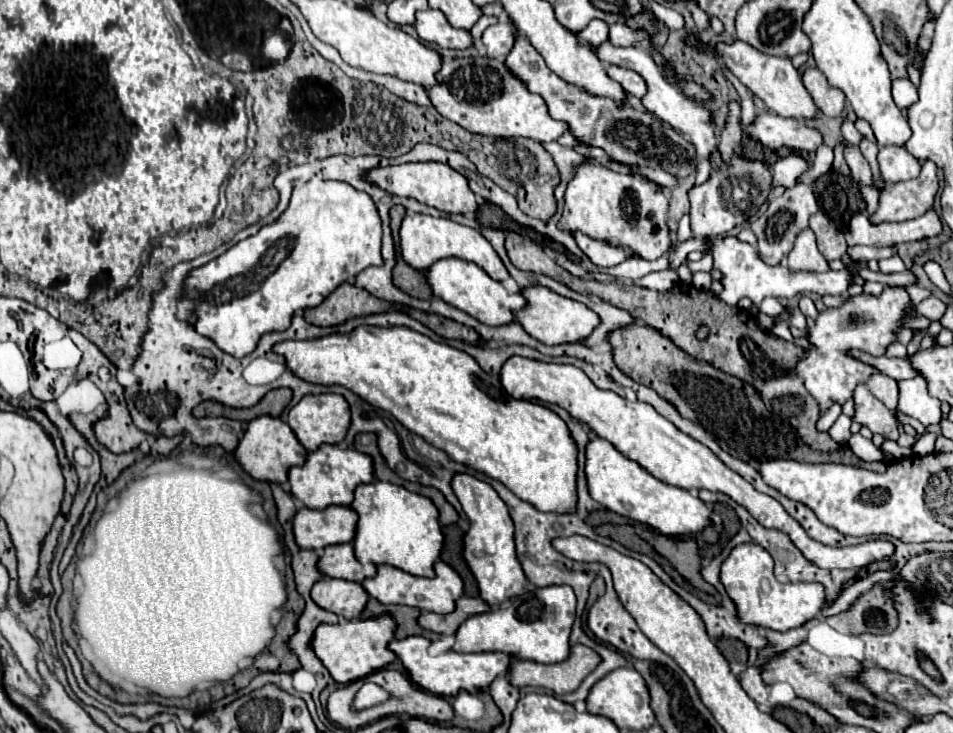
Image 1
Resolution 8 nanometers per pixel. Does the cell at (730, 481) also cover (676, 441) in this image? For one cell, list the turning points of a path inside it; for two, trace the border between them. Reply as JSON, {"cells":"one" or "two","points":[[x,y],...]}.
{"cells":"one","points":[[696,471]]}

